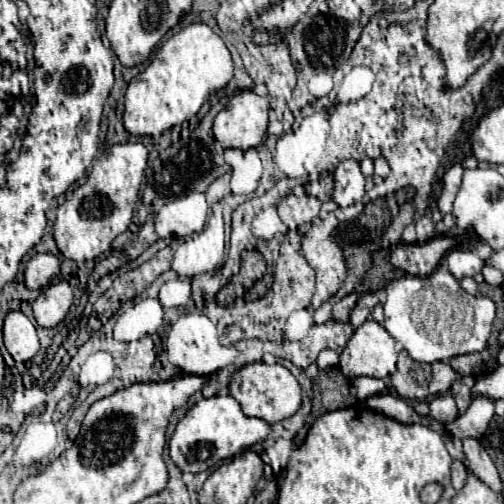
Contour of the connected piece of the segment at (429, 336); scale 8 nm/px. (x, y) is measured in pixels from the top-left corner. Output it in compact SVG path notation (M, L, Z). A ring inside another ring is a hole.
M439 266L431 278L401 276L389 282L385 292L383 326L397 342L403 344L413 360L447 362L453 356L481 352L485 348L491 334L495 304L487 296L469 296L445 266Z

